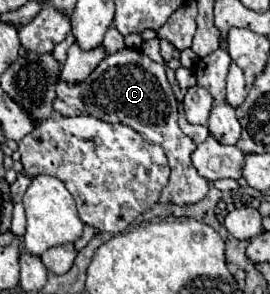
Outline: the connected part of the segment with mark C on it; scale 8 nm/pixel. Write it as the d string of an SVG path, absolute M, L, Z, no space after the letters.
M123 48L109 54L87 80L79 84L67 84L61 78L55 84L57 98L53 108L63 116L93 116L105 122L121 122L137 130L145 140L159 144L171 166L171 180L163 188L159 202L171 204L195 204L205 198L209 182L199 176L191 164L191 152L195 142L183 134L177 122L177 98L167 80L163 64L153 62L143 50Z

